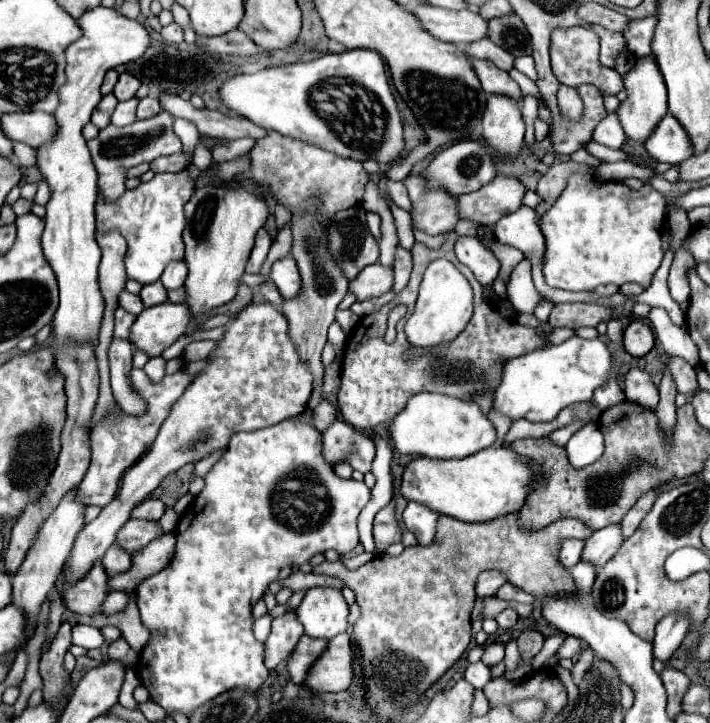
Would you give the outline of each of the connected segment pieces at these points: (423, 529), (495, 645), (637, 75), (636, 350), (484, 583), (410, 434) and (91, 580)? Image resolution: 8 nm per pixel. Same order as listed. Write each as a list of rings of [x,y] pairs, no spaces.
[[[409,502],[405,512],[403,512],[403,520],[409,532],[415,534],[419,546],[429,546],[433,542],[435,536],[435,522],[437,522],[437,512],[429,510],[427,506],[419,504],[419,502]]]
[[[491,642],[487,648],[485,648],[485,654],[483,654],[483,662],[487,666],[495,666],[503,660],[503,654],[505,654],[505,648],[501,642]]]
[[[653,54],[637,58],[633,68],[627,74],[623,74],[623,84],[625,84],[627,100],[621,102],[617,116],[627,138],[631,138],[637,144],[643,144],[643,140],[651,134],[651,128],[655,128],[655,124],[667,114],[667,88]]]
[[[633,320],[623,334],[623,344],[625,350],[631,356],[645,356],[653,346],[655,346],[655,334],[651,330],[651,326],[643,320]]]
[[[485,570],[485,572],[481,572],[479,578],[477,578],[477,586],[475,586],[477,596],[479,598],[493,596],[505,582],[507,582],[507,578],[505,578],[505,574],[501,570]]]
[[[417,394],[413,396],[403,412],[395,416],[389,428],[393,446],[401,454],[429,456],[429,458],[465,458],[489,448],[497,440],[495,426],[481,412],[479,404],[471,400],[459,400],[445,394]]]
[[[93,564],[91,572],[67,592],[67,608],[75,614],[95,616],[101,614],[101,606],[109,594],[109,578],[101,564]]]

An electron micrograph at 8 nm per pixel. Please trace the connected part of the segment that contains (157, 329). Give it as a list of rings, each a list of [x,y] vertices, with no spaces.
[[[167,300],[145,308],[131,328],[131,344],[149,356],[159,356],[167,346],[185,334],[189,322],[191,312],[187,302],[173,304]]]

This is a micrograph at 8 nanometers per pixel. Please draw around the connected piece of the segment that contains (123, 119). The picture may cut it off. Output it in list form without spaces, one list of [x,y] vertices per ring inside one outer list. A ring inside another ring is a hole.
[[[129,98],[125,102],[119,102],[115,112],[113,112],[113,118],[111,118],[111,124],[115,126],[127,126],[131,122],[135,122],[135,108],[137,108],[137,98]]]

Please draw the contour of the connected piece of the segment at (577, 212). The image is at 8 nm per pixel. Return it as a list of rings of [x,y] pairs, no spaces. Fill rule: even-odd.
[[[593,170],[589,174],[573,174],[567,188],[555,200],[555,204],[541,218],[541,234],[545,238],[543,256],[543,276],[551,288],[561,288],[569,292],[595,290],[601,284],[625,284],[637,282],[649,286],[655,270],[663,260],[661,246],[661,226],[667,216],[667,200],[649,184],[641,190],[631,190],[623,182],[597,182],[593,180]]]

